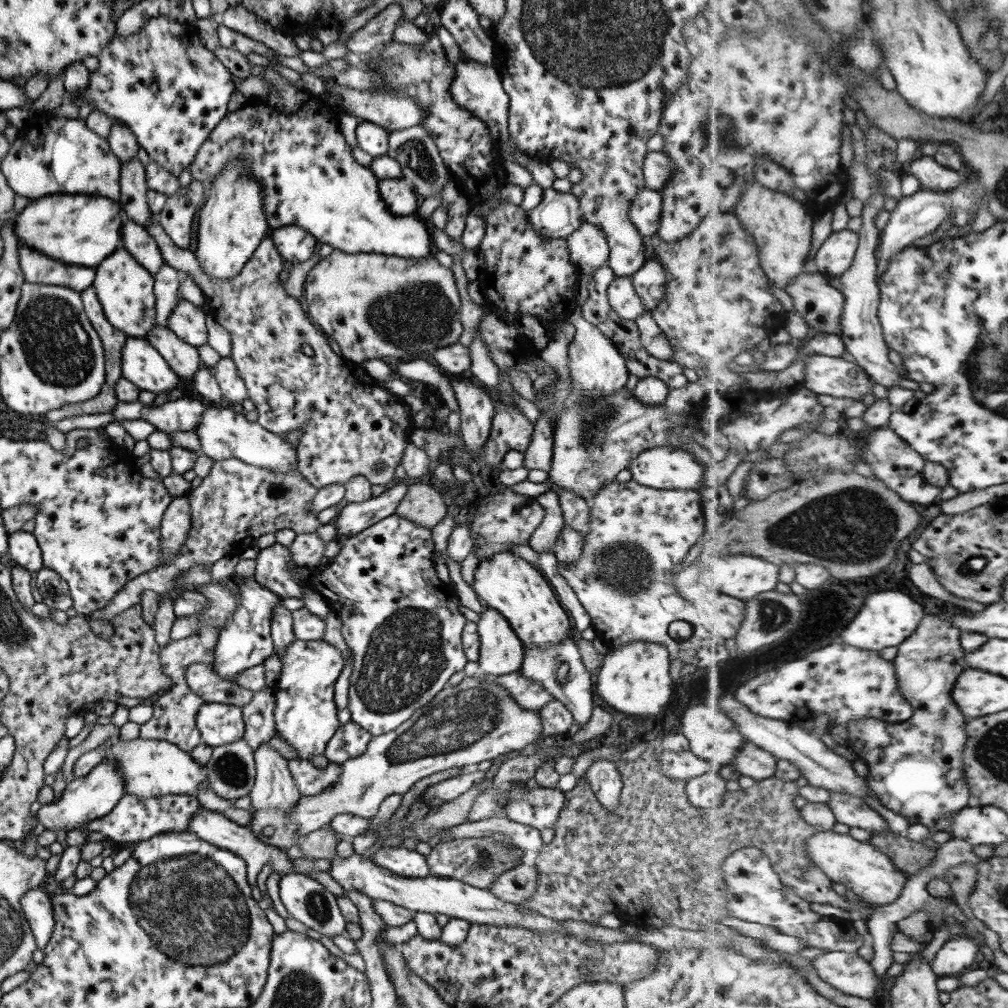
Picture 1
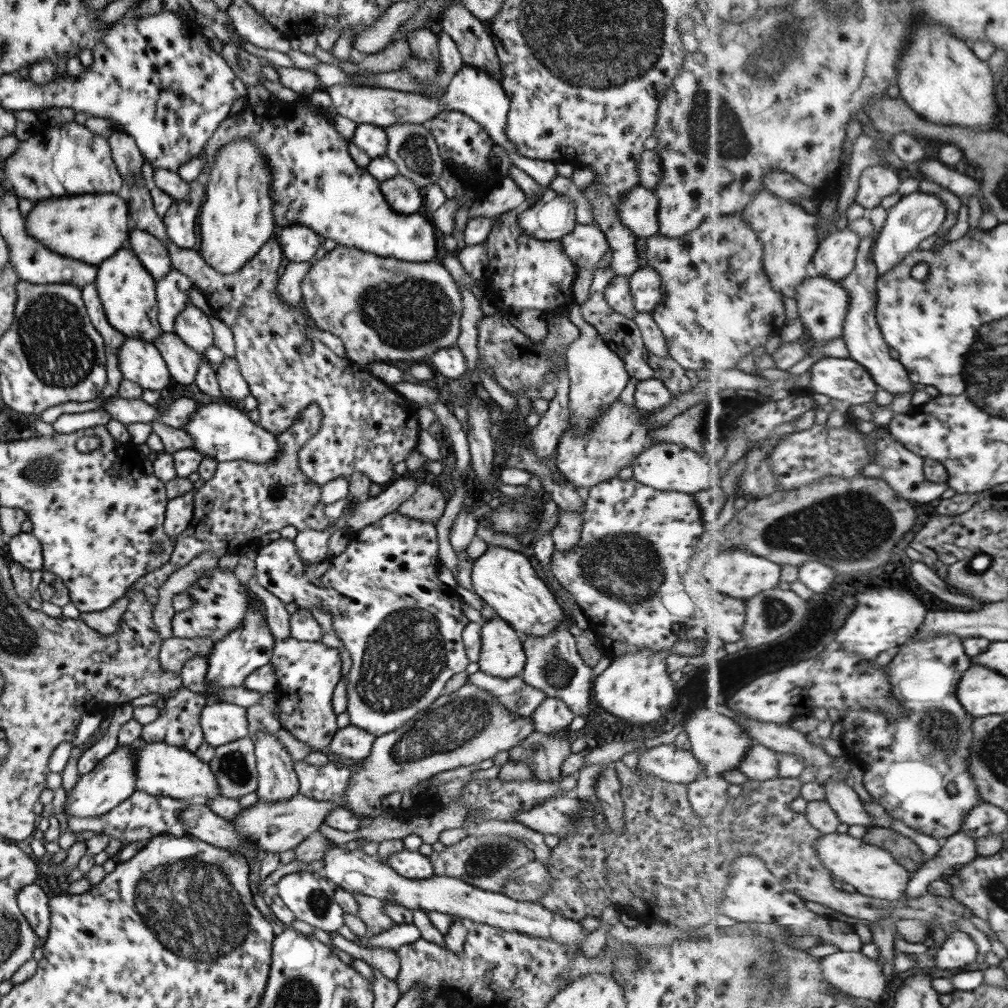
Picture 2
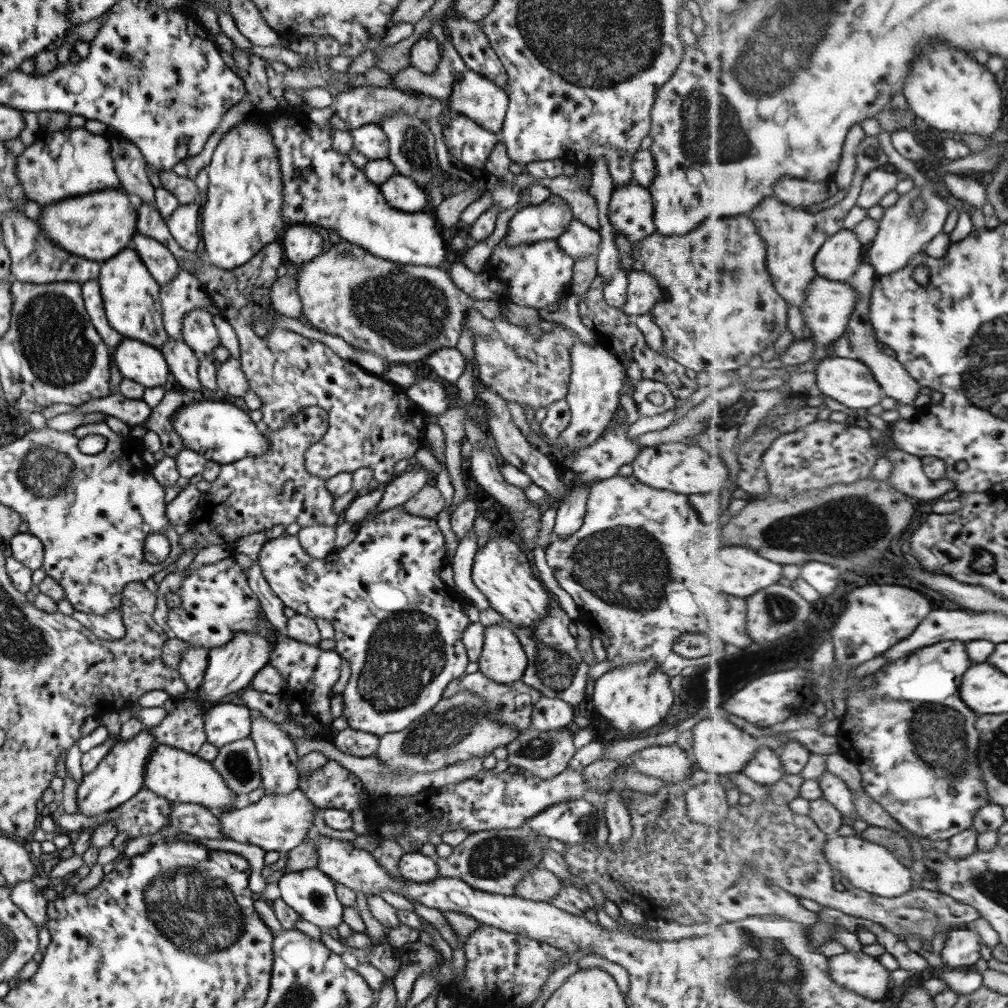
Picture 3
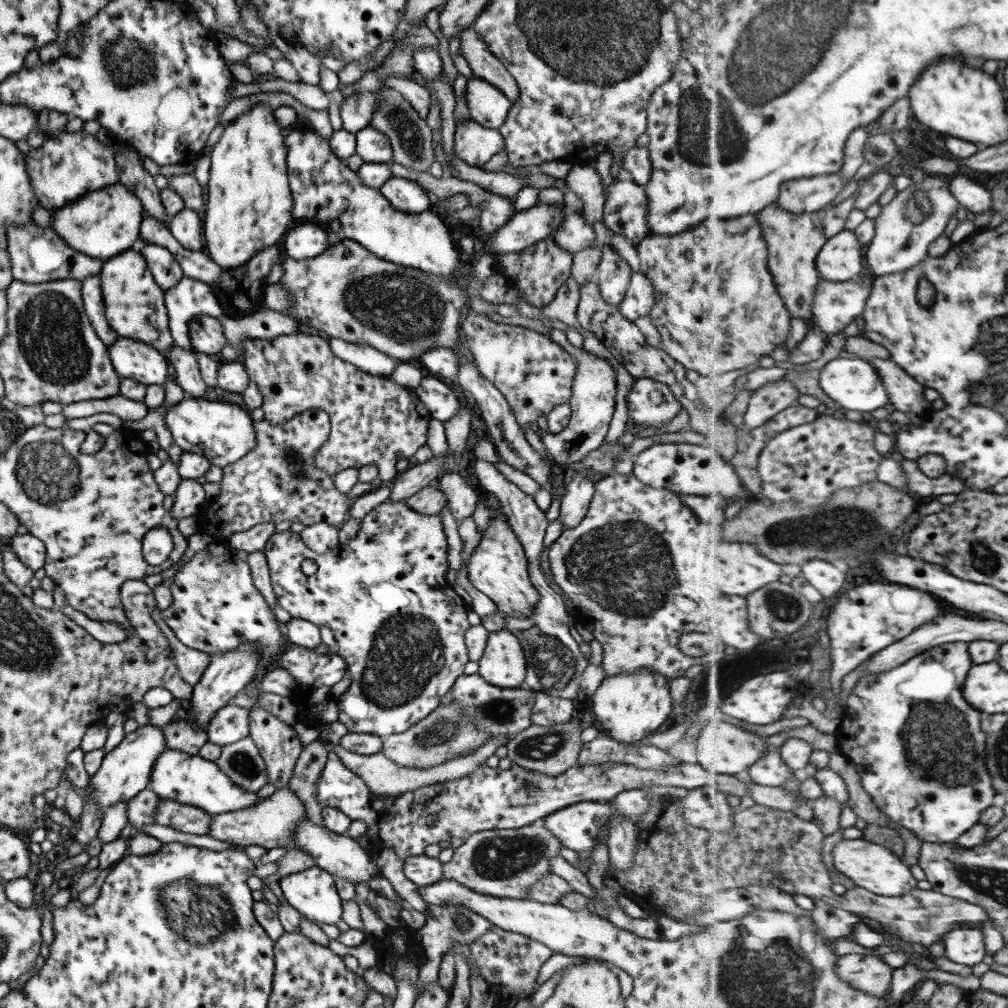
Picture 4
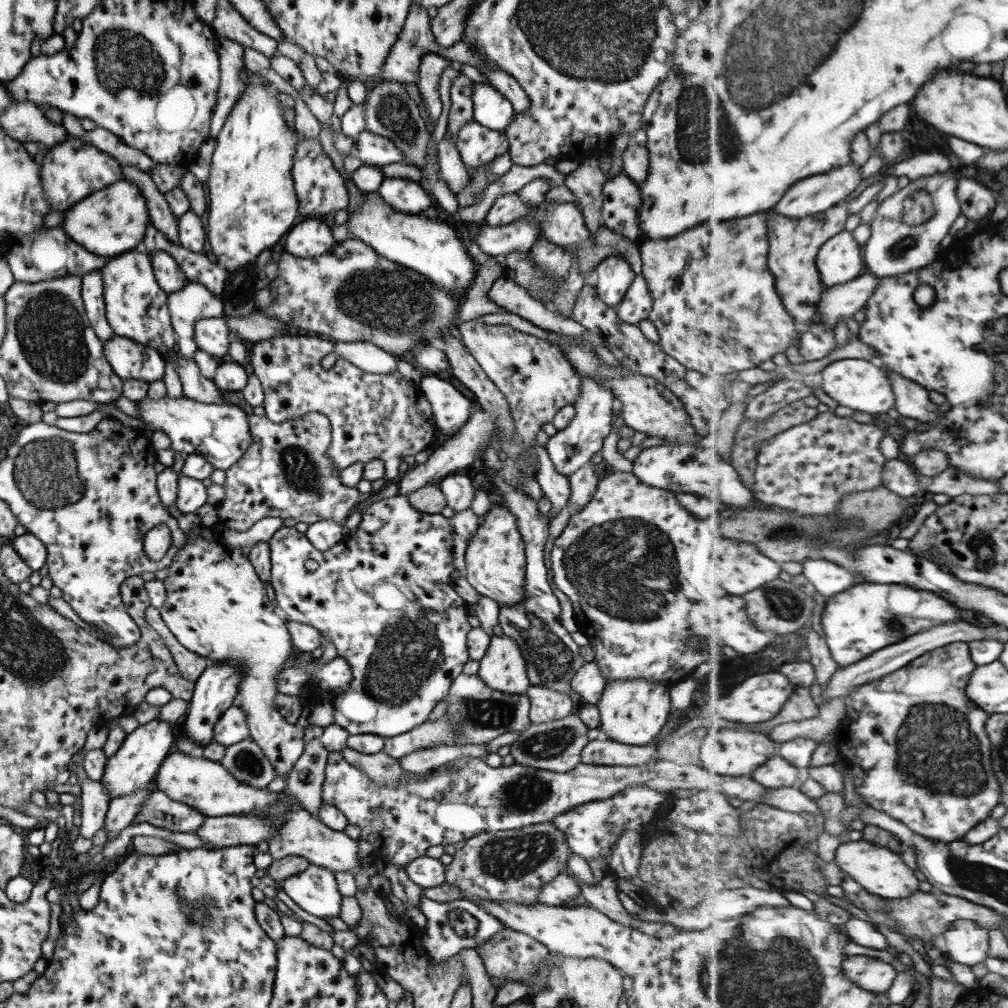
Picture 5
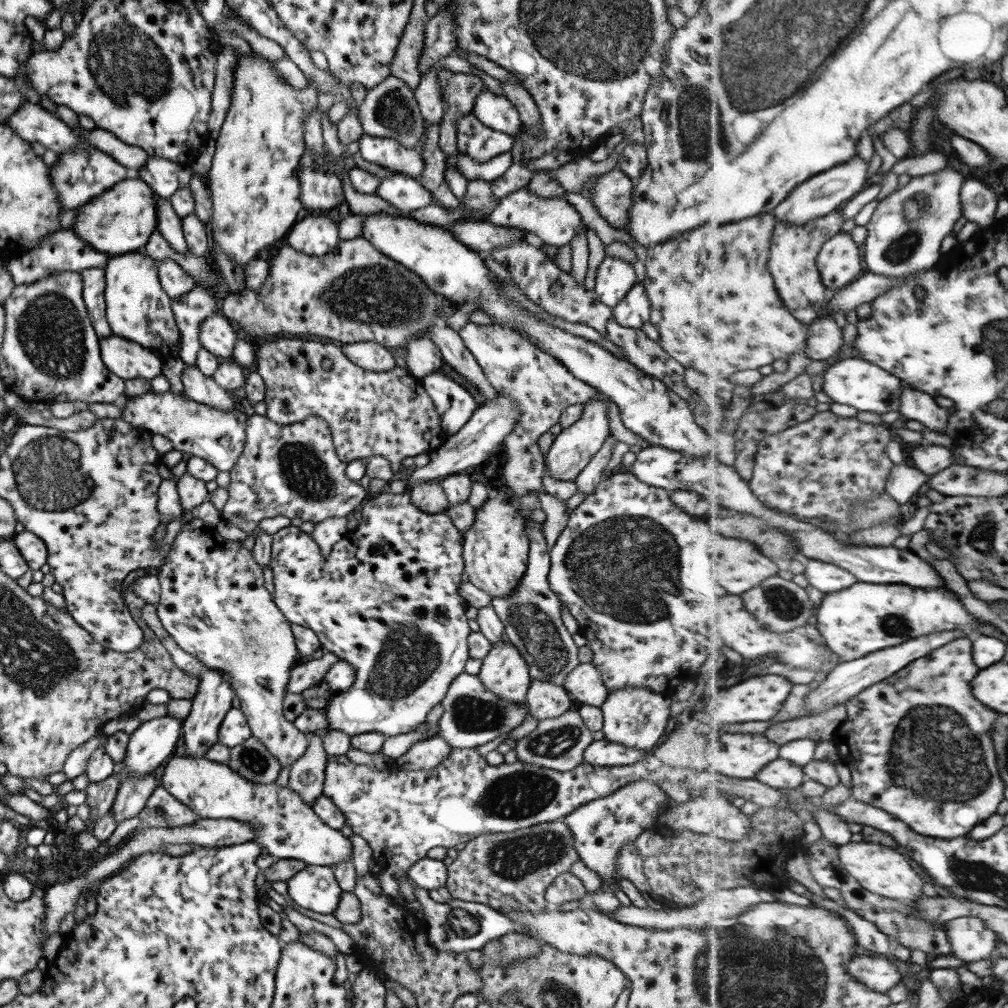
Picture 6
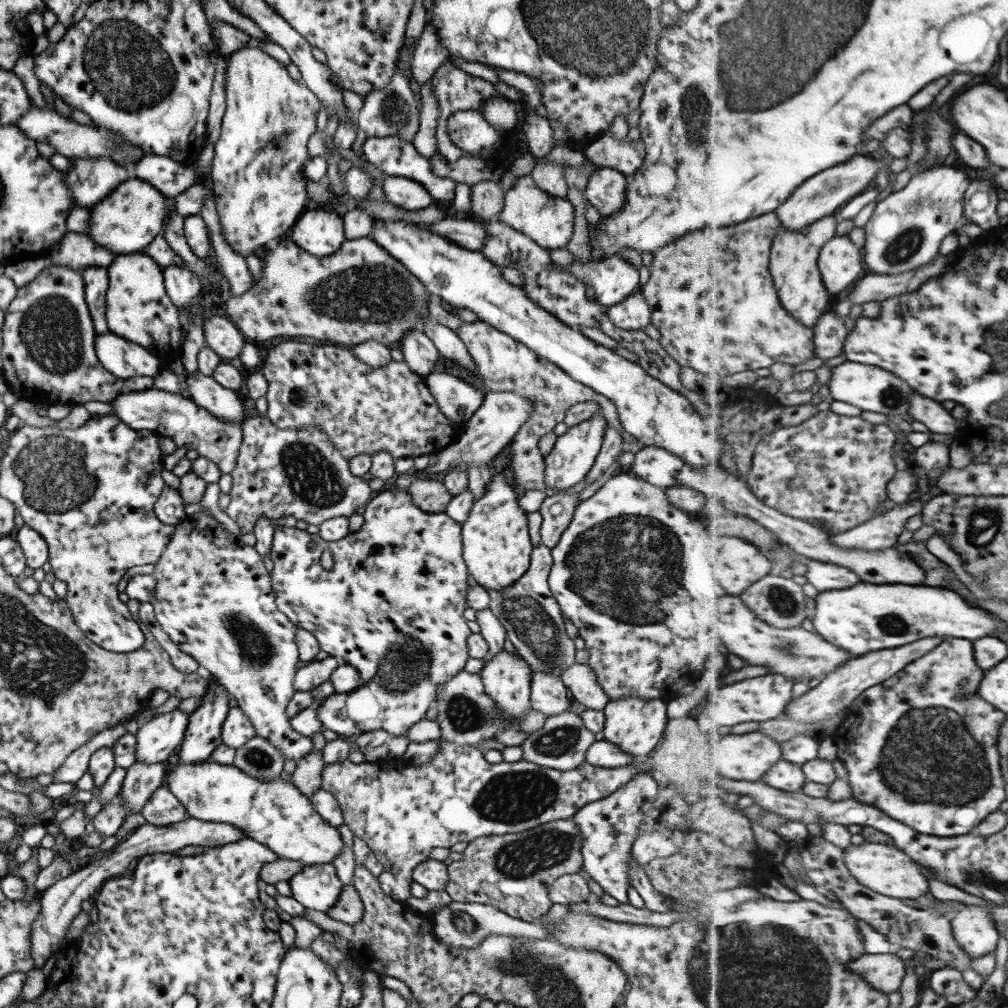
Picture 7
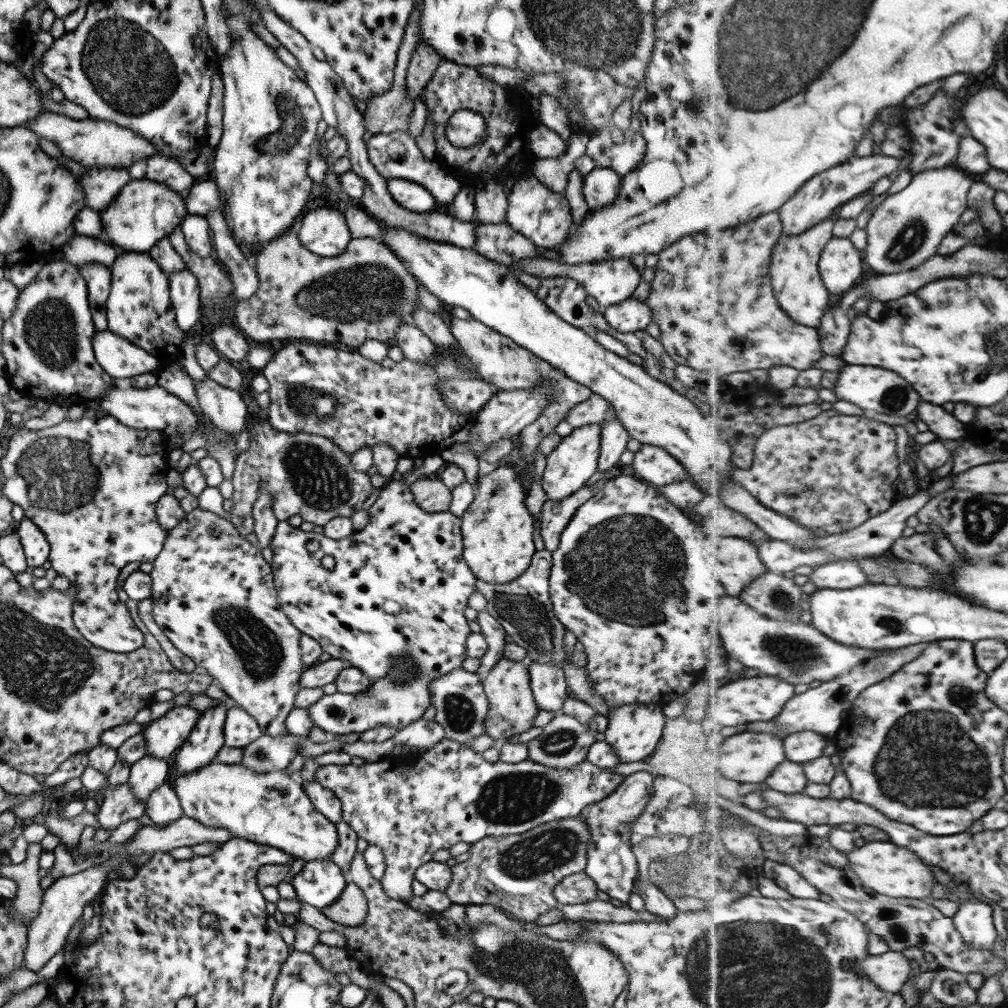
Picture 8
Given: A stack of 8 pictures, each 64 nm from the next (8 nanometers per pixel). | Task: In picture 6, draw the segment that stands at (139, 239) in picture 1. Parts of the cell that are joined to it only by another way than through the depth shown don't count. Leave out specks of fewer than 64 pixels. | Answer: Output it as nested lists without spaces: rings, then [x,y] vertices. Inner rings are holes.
[[[171,259],[156,261],[156,267],[160,287],[170,299],[178,299],[197,286],[197,283]]]

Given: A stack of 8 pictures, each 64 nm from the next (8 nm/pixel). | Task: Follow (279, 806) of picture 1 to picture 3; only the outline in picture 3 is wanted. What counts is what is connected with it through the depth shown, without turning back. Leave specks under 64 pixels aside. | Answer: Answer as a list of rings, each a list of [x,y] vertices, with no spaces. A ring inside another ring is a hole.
[[[260,716],[250,722],[250,733],[248,737],[253,741],[257,758],[259,759],[258,771],[260,774],[260,788],[264,796],[268,795],[289,795],[298,788],[298,772],[296,763],[298,758],[294,751],[292,740],[278,727],[273,725],[272,720]]]

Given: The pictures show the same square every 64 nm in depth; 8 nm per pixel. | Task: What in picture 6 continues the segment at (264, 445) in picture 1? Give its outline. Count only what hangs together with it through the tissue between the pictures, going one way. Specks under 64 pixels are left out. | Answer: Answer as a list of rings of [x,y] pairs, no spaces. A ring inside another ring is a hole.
[[[147,391],[141,396],[123,397],[118,405],[122,413],[121,419],[127,424],[165,436],[171,441],[173,450],[202,458],[217,470],[227,472],[241,454],[247,418],[236,409],[222,411],[189,400],[183,394],[173,394],[169,391],[157,394]]]

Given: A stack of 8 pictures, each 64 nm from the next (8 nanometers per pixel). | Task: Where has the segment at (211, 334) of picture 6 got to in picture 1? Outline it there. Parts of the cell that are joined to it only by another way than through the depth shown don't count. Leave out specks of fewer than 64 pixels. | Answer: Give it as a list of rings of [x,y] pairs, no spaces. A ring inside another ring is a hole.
[[[177,299],[174,307],[167,318],[166,327],[189,346],[197,348],[206,344],[206,312],[185,299]]]

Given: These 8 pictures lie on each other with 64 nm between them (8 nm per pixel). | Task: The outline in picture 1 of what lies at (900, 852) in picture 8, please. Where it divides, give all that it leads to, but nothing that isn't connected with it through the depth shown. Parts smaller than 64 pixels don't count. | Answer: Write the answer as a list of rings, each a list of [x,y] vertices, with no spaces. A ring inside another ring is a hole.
[[[818,832],[808,838],[807,855],[818,864],[832,881],[841,883],[856,894],[860,900],[875,904],[891,904],[900,898],[910,879],[892,860],[888,853],[870,842],[855,840],[849,833]]]

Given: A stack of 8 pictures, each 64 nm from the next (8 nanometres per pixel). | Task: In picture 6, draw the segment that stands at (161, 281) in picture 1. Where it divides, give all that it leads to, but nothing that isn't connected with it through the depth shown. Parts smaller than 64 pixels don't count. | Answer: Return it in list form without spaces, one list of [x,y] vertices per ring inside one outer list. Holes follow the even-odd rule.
[[[199,284],[186,292],[186,295],[170,299],[173,319],[179,331],[178,356],[185,365],[194,365],[197,351],[201,348],[198,339],[199,323],[217,314],[216,301]]]

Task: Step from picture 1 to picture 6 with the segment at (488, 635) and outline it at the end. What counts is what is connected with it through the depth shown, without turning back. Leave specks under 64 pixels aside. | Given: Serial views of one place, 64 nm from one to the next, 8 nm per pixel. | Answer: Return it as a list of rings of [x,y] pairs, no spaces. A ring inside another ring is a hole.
[[[499,641],[493,644],[476,674],[481,684],[495,696],[510,703],[525,702],[530,683],[527,664],[511,644]]]

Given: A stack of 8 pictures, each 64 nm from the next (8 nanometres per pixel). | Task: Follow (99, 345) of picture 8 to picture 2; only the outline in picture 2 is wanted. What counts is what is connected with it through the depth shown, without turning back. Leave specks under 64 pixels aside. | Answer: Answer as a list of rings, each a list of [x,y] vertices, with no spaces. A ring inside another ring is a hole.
[[[126,337],[118,350],[118,367],[123,379],[134,382],[142,390],[164,392],[170,384],[171,376],[168,374],[167,366],[158,350],[149,341]]]

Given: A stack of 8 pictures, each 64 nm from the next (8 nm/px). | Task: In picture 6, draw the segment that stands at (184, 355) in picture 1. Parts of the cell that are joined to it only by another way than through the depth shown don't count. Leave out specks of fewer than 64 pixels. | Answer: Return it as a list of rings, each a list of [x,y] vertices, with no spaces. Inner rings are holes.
[[[185,365],[181,370],[180,380],[183,385],[181,394],[189,400],[222,411],[234,409],[235,406],[227,390],[215,384],[211,377],[201,374],[195,365]]]

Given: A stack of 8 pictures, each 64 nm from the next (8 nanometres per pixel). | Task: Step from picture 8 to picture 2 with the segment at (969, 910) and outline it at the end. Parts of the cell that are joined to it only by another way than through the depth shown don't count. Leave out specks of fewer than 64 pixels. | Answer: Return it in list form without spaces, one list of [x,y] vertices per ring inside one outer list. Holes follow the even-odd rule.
[[[955,931],[947,936],[935,955],[936,967],[942,971],[966,970],[975,967],[979,948],[967,932]]]

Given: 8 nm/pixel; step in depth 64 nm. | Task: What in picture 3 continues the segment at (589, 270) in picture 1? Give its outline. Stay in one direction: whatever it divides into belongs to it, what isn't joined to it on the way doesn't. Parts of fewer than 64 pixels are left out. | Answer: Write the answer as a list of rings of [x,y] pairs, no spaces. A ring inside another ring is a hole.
[[[571,219],[565,232],[556,238],[559,248],[574,261],[598,253],[600,234],[577,219]]]

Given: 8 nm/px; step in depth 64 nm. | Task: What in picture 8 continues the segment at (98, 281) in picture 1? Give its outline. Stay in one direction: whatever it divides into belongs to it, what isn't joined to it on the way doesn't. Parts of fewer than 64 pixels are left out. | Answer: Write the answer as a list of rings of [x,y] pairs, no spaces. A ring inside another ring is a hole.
[[[123,252],[108,269],[110,287],[105,301],[106,329],[142,348],[160,364],[177,359],[187,333],[175,322],[167,277],[160,266],[147,253]]]

